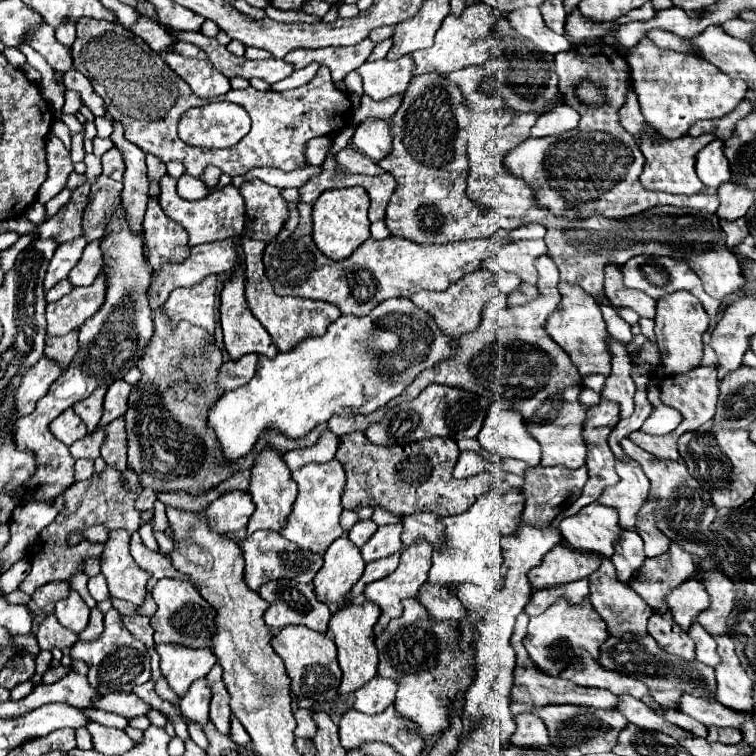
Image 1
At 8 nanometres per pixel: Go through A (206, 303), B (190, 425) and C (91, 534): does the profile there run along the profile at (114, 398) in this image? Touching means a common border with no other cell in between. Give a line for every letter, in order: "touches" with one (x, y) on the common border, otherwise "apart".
A: apart
B: touches (127, 400)
C: apart

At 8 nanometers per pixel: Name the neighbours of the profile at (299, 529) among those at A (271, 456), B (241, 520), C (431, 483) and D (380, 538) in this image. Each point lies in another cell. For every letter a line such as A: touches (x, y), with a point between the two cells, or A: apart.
A: touches (294, 500)
B: apart
C: touches (344, 480)
D: apart

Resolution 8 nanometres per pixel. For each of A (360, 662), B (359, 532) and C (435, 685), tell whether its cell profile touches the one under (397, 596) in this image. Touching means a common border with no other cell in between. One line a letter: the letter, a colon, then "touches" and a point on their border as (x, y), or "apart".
A: touches (378, 617)
B: apart
C: touches (397, 616)

